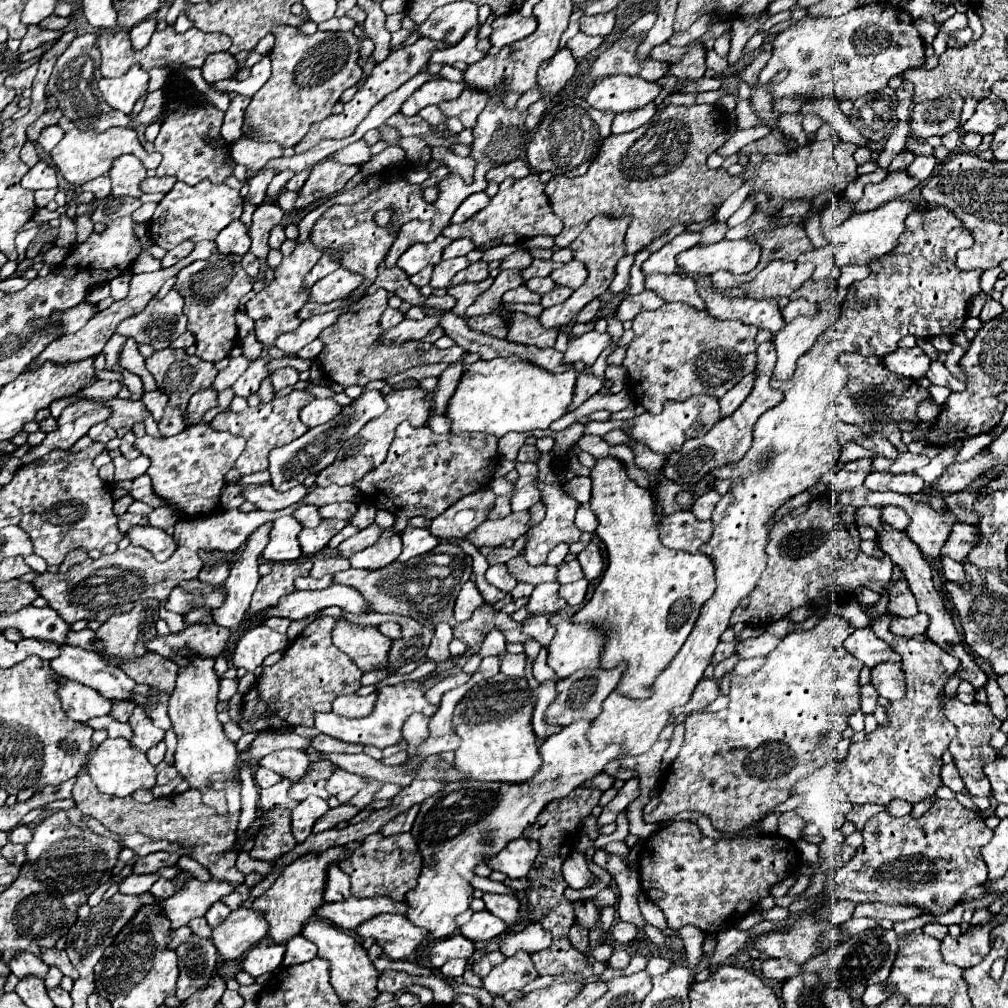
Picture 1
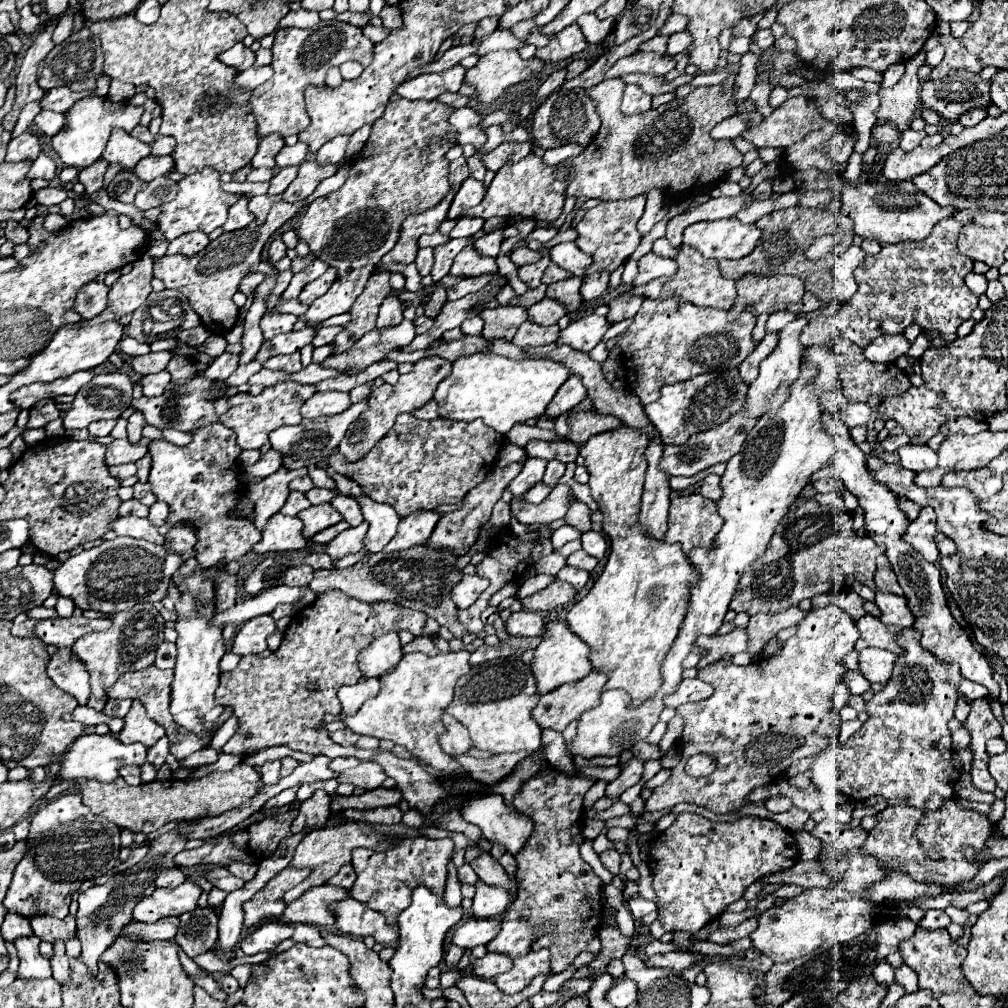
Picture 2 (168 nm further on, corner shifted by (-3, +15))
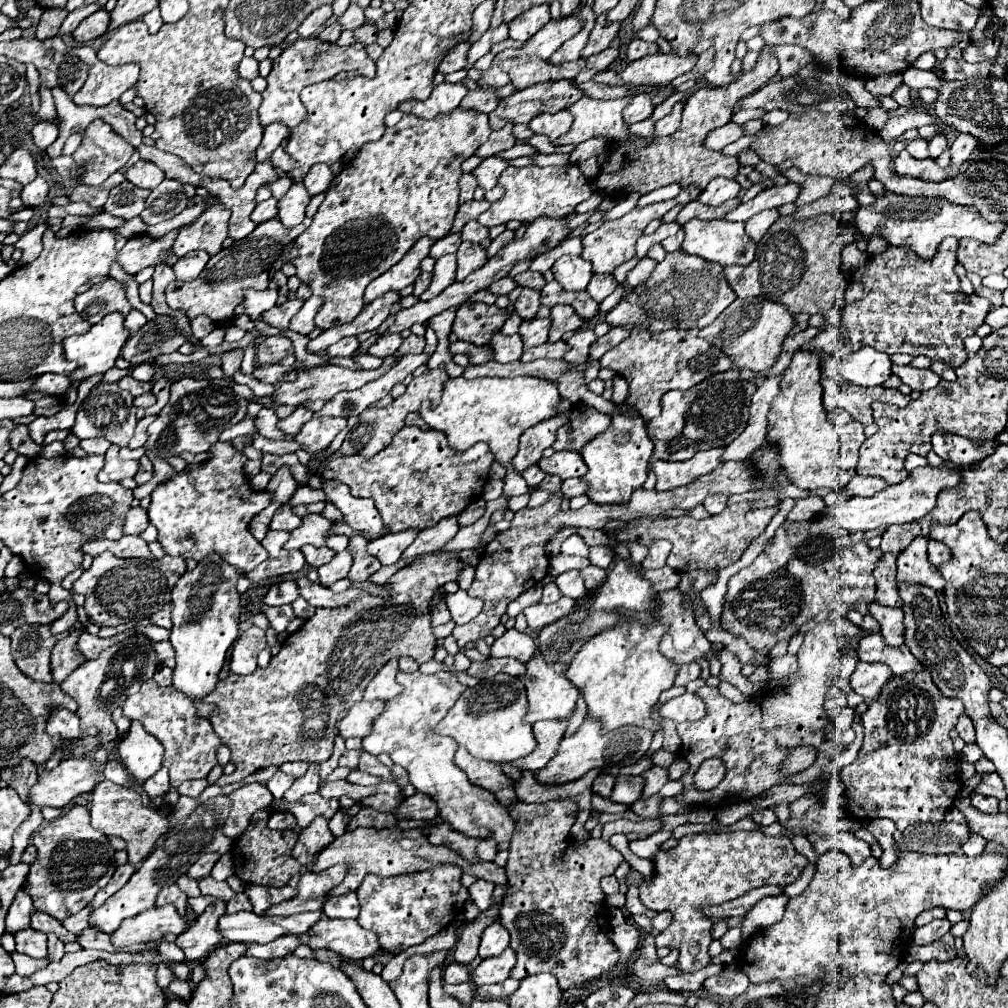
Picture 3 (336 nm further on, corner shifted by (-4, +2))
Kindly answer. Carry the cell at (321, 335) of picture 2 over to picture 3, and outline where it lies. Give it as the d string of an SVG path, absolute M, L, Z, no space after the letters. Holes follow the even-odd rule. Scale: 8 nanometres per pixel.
M345 337L345 339L337 341L337 343L333 343L331 347L327 347L325 353L327 353L329 357L337 357L337 355L351 357L357 349L359 349L359 341L357 341L357 337Z

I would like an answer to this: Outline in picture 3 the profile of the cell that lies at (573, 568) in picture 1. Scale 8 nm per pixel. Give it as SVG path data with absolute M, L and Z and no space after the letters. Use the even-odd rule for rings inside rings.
M589 565L589 567L585 567L585 569L581 571L581 577L583 577L587 589L595 589L595 587L599 587L599 585L603 583L605 575L607 575L605 569L599 569L599 567L593 567L593 565Z

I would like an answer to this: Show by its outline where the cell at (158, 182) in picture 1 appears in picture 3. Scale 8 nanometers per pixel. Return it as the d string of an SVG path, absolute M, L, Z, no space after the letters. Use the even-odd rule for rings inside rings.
M137 161L125 175L133 185L141 187L141 189L155 189L163 179L165 173L161 173L161 169L157 169L157 165L149 163L149 161Z

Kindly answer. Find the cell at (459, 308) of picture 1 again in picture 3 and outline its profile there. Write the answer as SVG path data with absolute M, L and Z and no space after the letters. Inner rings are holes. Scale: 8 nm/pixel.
M461 243L461 247L457 249L457 281L463 281L469 273L481 269L487 263L485 257L485 249L481 249L475 243Z

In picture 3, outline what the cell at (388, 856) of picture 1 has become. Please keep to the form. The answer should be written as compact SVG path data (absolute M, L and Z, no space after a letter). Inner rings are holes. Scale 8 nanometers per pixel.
M437 865L421 873L407 873L405 877L377 877L365 875L357 889L361 913L357 917L363 929L375 931L381 949L397 955L411 945L423 943L427 937L445 929L455 921L467 901L467 889L461 885L461 869L457 865Z

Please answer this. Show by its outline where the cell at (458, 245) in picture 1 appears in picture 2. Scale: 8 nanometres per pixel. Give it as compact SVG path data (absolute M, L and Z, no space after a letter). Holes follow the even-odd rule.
M464 216L456 222L454 230L450 232L450 238L470 238L474 236L480 228L484 226L484 220L482 218L470 218L470 216Z

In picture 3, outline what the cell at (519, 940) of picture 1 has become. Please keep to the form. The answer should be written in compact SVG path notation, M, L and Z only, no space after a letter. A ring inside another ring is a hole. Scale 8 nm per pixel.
M507 947L501 955L483 959L481 965L473 971L473 983L479 985L491 985L491 983L501 983L509 977L511 969L515 965L515 953L511 947Z

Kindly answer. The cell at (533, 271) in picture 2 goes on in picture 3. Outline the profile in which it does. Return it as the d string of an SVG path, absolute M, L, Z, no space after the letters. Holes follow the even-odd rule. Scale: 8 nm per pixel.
M525 287L515 303L515 311L519 313L521 319L533 319L537 309L539 309L539 291L537 289L529 289Z

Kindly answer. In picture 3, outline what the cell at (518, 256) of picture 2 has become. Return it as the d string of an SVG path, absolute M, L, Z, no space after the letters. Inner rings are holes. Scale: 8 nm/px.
M523 271L523 273L519 273L519 275L515 275L513 277L513 281L519 285L519 287L531 287L531 289L543 289L543 285L545 285L545 279L543 279L543 275L541 273L537 273L537 271Z

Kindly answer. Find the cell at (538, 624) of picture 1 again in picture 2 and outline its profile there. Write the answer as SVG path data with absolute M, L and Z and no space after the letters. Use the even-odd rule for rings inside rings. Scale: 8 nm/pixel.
M522 610L522 612L512 612L512 616L506 620L506 632L510 636L540 636L544 628L542 616L532 612L532 610Z

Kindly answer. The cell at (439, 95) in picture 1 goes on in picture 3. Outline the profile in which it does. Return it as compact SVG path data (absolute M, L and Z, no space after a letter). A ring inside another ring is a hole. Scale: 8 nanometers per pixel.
M439 83L433 87L433 93L425 101L403 101L399 109L403 113L415 113L421 119L433 119L437 113L455 111L461 99L467 95L463 83Z

